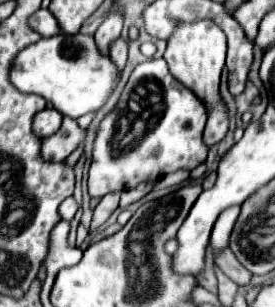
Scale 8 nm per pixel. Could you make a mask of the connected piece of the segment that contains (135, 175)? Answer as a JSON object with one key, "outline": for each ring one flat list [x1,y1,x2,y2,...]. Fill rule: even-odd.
{"outline":[[163,58,139,64,131,72,115,110,97,126,89,168,89,194,101,198,109,192,131,190,141,182,159,180,177,170,197,168,205,162,209,150,203,144,205,122,205,106,169,74]]}

